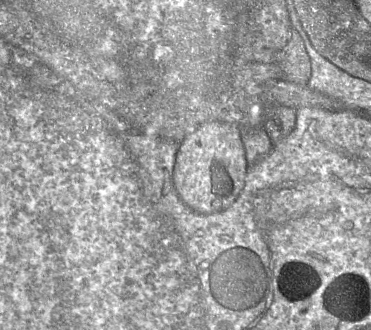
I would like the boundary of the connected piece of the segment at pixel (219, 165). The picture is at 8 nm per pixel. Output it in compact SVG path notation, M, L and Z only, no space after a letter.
M207 121L178 145L173 181L180 199L193 211L211 214L229 208L241 193L248 170L240 129L231 123Z

